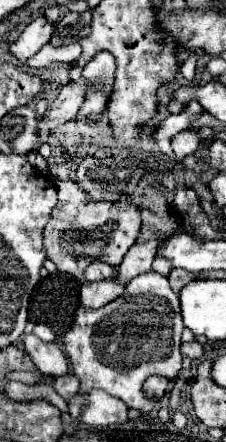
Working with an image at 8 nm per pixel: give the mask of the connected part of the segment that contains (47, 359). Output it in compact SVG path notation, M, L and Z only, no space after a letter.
M27 334L23 344L25 344L25 352L33 358L35 366L43 374L49 374L49 376L63 376L63 374L67 374L67 370L69 370L67 358L65 358L65 354L63 354L59 344L43 342L35 334Z

